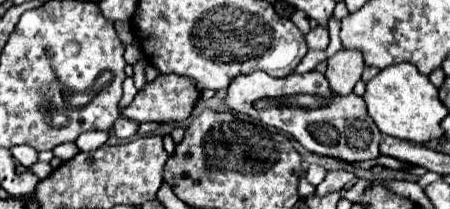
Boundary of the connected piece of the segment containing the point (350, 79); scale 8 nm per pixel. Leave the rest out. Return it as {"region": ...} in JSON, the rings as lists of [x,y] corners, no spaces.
{"region":[[[341,50],[333,58],[327,60],[327,72],[325,78],[329,80],[331,92],[337,96],[347,96],[353,92],[353,86],[361,80],[363,72],[363,58],[351,50]]]}

